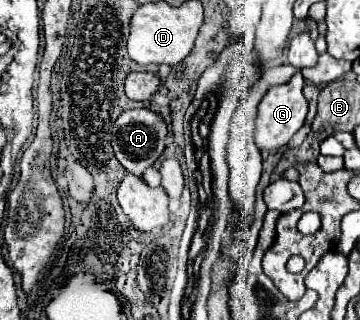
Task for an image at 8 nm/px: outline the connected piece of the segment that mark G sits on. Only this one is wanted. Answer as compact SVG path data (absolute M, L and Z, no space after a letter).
M297 72L289 82L271 86L267 90L267 94L263 96L263 100L259 102L259 112L257 112L257 120L255 120L255 126L257 126L255 128L255 144L261 150L275 150L275 148L285 146L293 138L293 134L305 124L303 120L309 112L309 104L303 96L303 86L305 86L305 80Z

